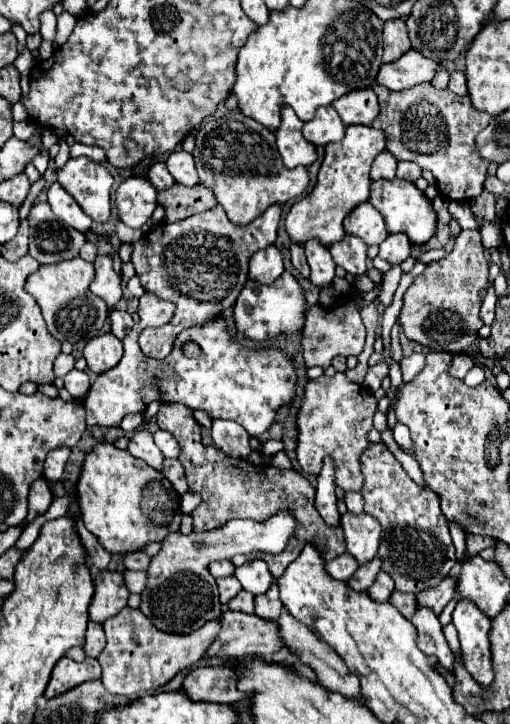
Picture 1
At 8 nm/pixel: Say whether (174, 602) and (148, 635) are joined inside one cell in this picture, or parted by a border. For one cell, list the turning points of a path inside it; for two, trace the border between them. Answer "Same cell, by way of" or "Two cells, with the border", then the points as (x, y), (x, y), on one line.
Two cells, with the border (139, 608), (139, 611), (145, 617), (148, 617), (159, 631), (177, 635), (194, 633), (209, 621), (218, 619)

